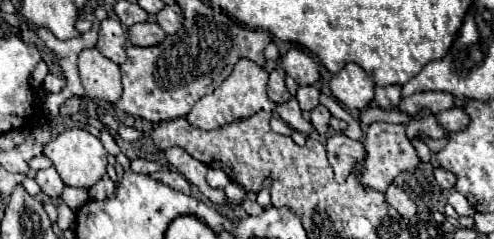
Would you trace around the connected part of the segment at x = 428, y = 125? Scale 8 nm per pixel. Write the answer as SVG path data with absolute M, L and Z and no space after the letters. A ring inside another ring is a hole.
M427 115L427 117L421 117L421 119L413 119L411 123L405 125L405 129L407 129L407 137L409 139L413 139L417 135L417 131L427 133L431 139L441 139L447 133L443 127L437 125L435 115Z

